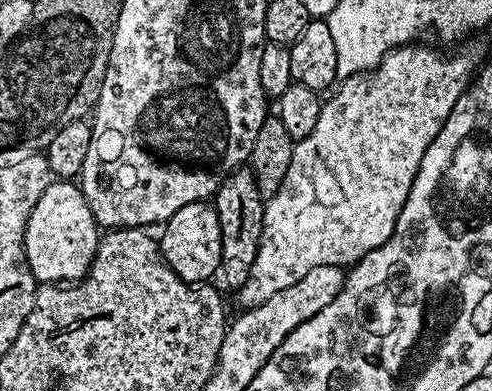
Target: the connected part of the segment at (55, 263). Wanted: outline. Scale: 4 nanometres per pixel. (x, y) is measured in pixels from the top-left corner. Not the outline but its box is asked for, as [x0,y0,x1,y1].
[26,181,100,285]

